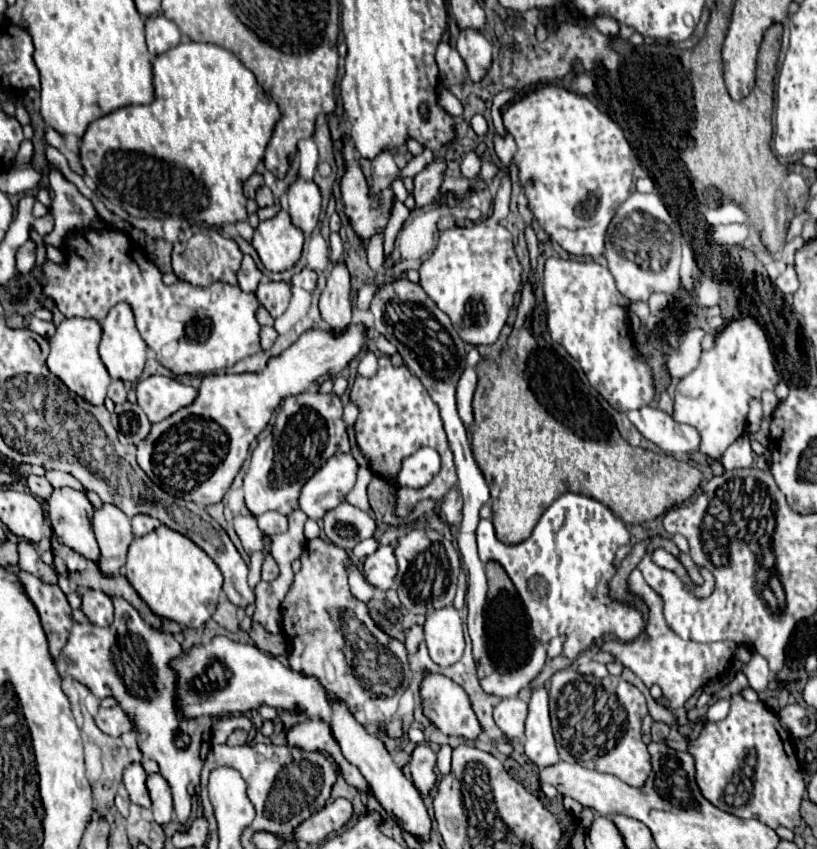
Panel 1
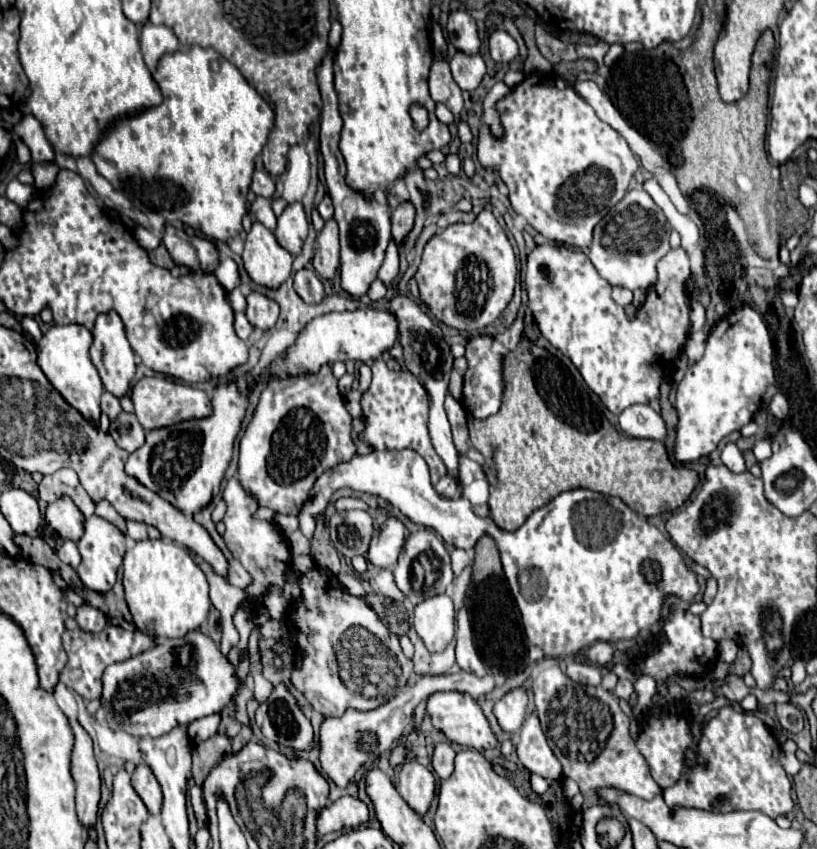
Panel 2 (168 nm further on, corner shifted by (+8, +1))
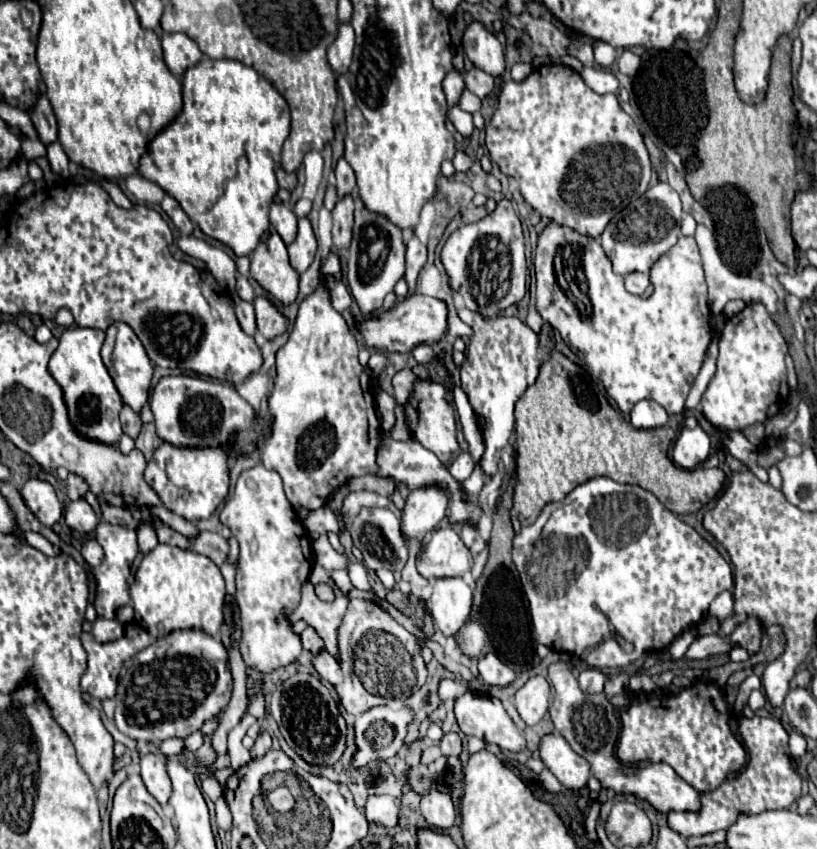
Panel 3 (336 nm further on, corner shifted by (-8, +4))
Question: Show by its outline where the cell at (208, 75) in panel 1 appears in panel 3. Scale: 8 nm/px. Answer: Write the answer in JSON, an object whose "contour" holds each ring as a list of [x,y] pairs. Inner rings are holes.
{"contour":[[[202,57],[194,67],[188,67],[182,75],[182,97],[184,97],[184,107],[182,111],[176,115],[176,119],[166,125],[146,147],[146,153],[140,157],[140,165],[138,165],[138,173],[156,183],[162,191],[166,191],[170,197],[174,197],[180,207],[184,209],[184,213],[194,221],[198,223],[198,227],[212,239],[218,239],[222,241],[224,245],[228,245],[236,255],[250,255],[262,233],[268,229],[270,221],[268,221],[268,207],[278,191],[278,183],[276,183],[276,177],[274,177],[274,155],[282,149],[282,143],[286,141],[288,137],[288,131],[290,131],[290,109],[288,109],[288,103],[284,101],[284,97],[262,77],[258,75],[252,67],[244,65],[242,61],[234,61],[234,59],[210,59],[210,57]]]}

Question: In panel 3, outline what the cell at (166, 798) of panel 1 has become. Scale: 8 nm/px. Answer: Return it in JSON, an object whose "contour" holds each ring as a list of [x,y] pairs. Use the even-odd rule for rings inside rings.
{"contour":[[[144,755],[140,759],[140,775],[144,779],[146,789],[158,799],[158,803],[166,805],[172,797],[172,783],[164,759],[156,755]]]}

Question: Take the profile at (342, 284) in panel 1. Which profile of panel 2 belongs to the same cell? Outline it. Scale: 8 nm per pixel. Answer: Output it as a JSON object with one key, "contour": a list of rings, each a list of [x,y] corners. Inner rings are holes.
{"contour":[[[326,220],[322,232],[316,238],[316,254],[312,258],[314,270],[324,278],[334,278],[338,270],[340,246],[338,246],[338,224],[336,220]]]}

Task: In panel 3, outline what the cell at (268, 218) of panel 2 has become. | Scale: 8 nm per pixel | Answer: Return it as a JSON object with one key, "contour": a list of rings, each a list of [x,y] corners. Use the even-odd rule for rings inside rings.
{"contour":[[[272,203],[270,207],[270,223],[276,227],[284,243],[292,243],[296,237],[296,215],[284,203]]]}

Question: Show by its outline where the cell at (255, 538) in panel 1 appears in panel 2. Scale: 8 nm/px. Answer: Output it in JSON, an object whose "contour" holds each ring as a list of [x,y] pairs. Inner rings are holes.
{"contour":[[[238,478],[228,480],[222,498],[226,502],[226,514],[222,518],[222,522],[226,526],[224,542],[226,542],[226,548],[232,552],[232,556],[236,560],[240,560],[240,564],[252,576],[252,584],[248,584],[248,588],[244,588],[244,592],[248,594],[248,600],[242,602],[244,606],[248,606],[252,610],[252,608],[256,608],[256,606],[252,606],[254,604],[252,600],[258,600],[258,596],[266,594],[272,586],[282,588],[286,584],[286,576],[292,572],[292,554],[288,550],[286,538],[276,528],[276,524],[254,518],[254,512],[258,510],[256,498],[252,494],[244,492],[244,486],[238,482]]]}

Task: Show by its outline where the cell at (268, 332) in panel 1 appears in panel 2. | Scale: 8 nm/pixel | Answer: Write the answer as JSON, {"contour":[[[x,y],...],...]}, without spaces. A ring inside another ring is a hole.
{"contour":[[[236,312],[236,314],[234,314],[234,330],[236,330],[236,334],[238,334],[242,340],[246,340],[246,338],[250,336],[252,326],[250,326],[250,322],[246,320],[244,312]]]}

